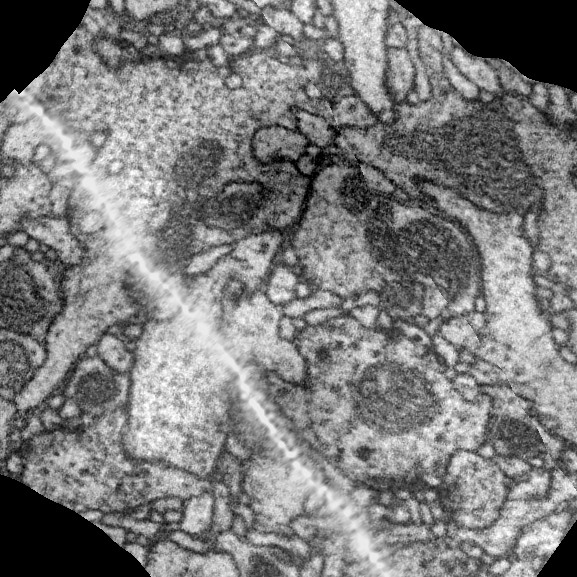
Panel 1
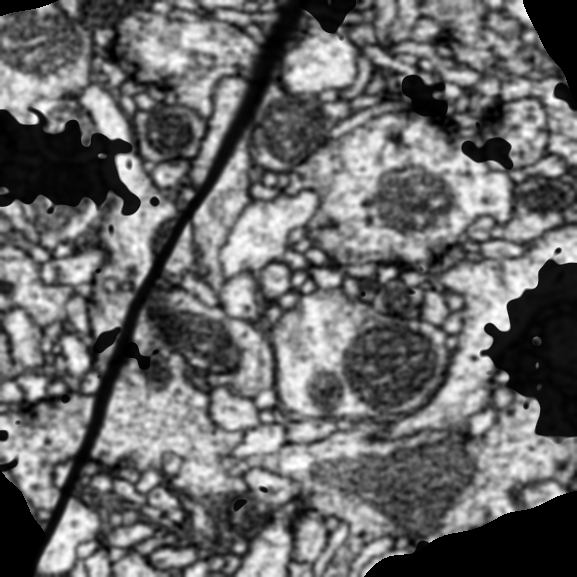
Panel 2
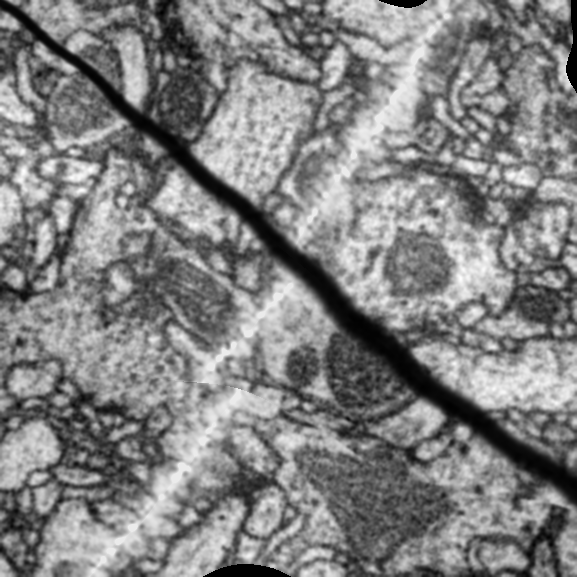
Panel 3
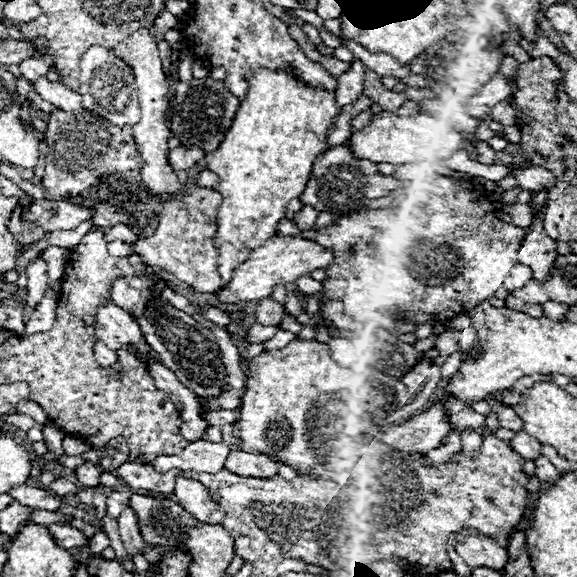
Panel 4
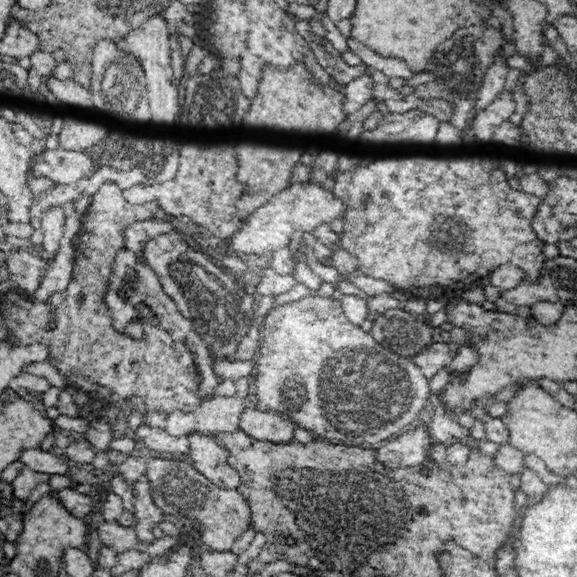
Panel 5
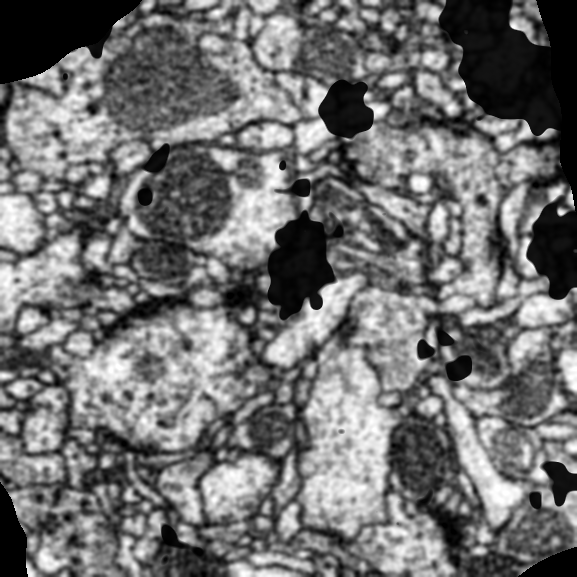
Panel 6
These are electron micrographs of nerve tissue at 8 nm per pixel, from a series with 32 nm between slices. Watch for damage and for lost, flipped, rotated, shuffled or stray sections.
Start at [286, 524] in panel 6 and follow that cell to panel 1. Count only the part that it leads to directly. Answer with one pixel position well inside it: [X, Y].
[199, 517]

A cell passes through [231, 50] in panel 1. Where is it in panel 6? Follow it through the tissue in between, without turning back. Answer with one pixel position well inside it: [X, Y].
[427, 86]

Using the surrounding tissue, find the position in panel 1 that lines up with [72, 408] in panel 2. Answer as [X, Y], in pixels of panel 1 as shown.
[86, 112]

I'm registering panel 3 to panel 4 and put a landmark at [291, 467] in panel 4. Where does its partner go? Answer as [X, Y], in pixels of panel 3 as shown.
[311, 403]

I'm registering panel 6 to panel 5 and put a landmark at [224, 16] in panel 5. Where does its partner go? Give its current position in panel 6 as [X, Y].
[436, 546]

